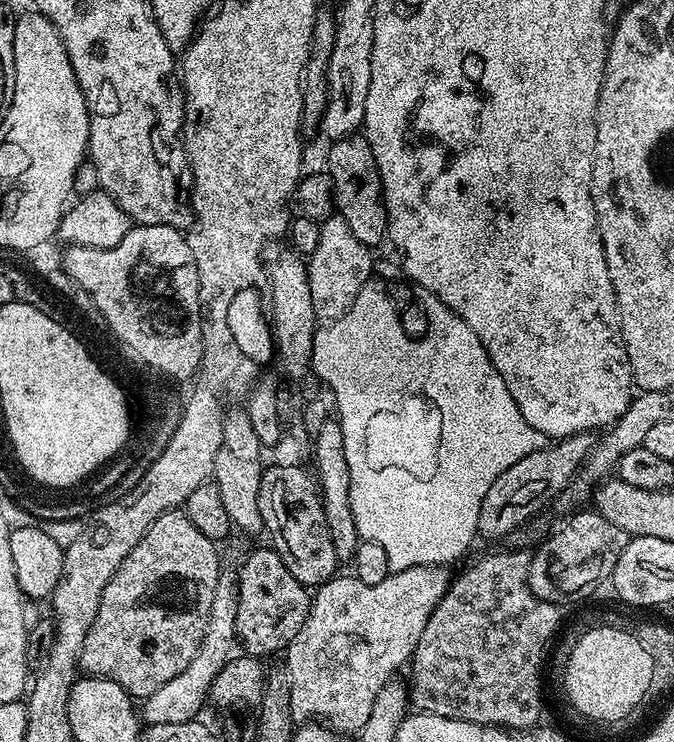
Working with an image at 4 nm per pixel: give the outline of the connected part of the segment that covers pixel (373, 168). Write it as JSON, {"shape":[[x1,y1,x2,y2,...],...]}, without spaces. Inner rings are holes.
{"shape":[[353,134,341,140,331,141,326,171,334,182,335,211,350,226,354,236,363,244,377,246,385,243,388,235,388,211,382,199,382,182,370,142,363,134]]}

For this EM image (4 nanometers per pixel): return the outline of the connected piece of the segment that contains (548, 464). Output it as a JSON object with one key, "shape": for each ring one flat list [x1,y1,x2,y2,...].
{"shape":[[579,432,557,439,551,446,534,450,534,454,526,454,526,458,514,462,506,474,498,474,494,486,490,486,490,490,486,490,486,498,482,498,477,533,488,540,496,540,499,536,511,537,513,532,527,525,531,516,538,515,568,483,569,487,577,479,584,467,584,459,596,441,597,437,592,432]]}

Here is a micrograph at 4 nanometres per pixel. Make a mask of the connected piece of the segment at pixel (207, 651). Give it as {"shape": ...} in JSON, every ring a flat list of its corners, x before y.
{"shape":[[221,571,218,578,218,586,214,586,214,602,210,602,210,618,206,622,206,634,202,634,202,642,198,646,198,654,190,658,190,666,182,670,175,678,170,678,166,686,158,686,154,694,143,697,144,712,142,708,142,720,145,725,166,726,174,722,190,722,201,715,200,711,210,700,212,683,214,678,226,666,234,649,237,647,236,619,238,618,238,593,236,593,237,577]]}

